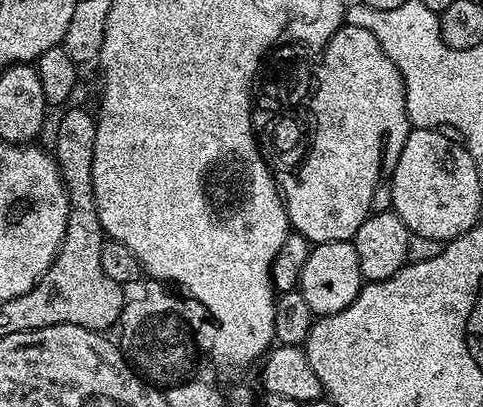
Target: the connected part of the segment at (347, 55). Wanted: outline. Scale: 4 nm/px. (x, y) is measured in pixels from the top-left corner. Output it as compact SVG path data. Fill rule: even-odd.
M344 24L338 30L338 38L330 42L330 54L326 54L322 94L318 94L318 138L314 138L310 158L265 158L282 193L293 233L303 234L311 244L351 241L371 213L372 192L383 181L382 166L386 172L394 171L411 129L406 114L406 85L396 64L388 60L384 48L380 48L380 40L368 28Z

